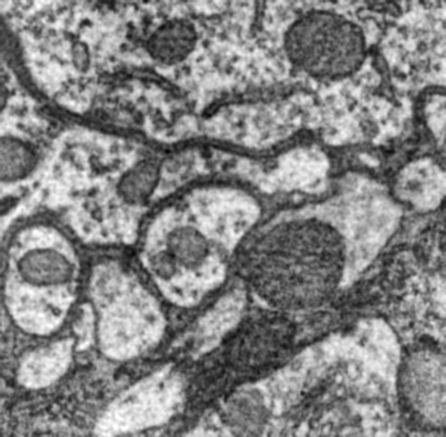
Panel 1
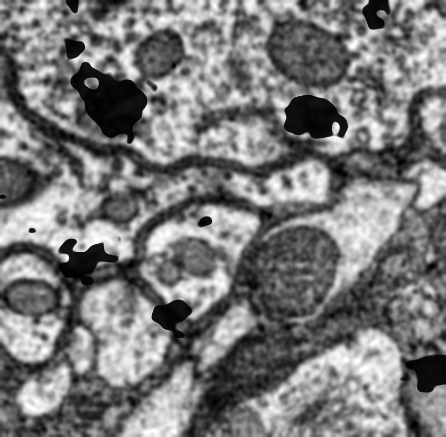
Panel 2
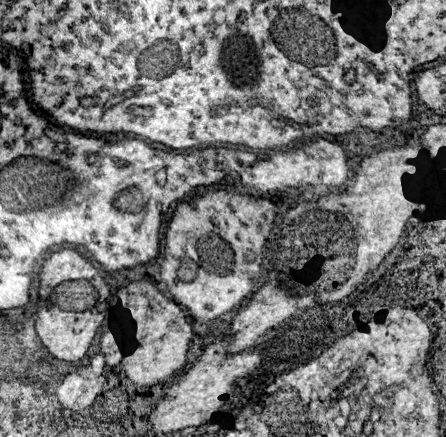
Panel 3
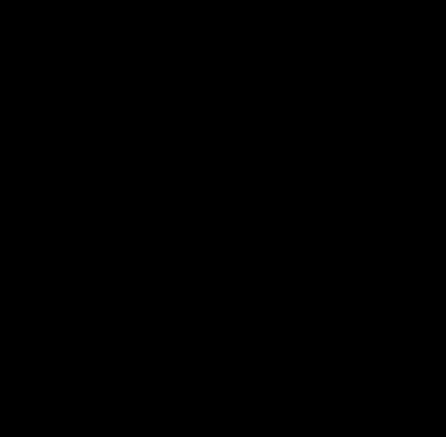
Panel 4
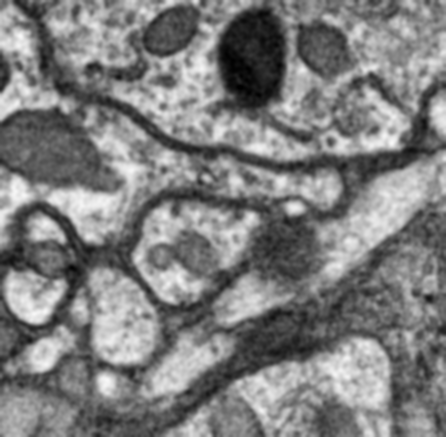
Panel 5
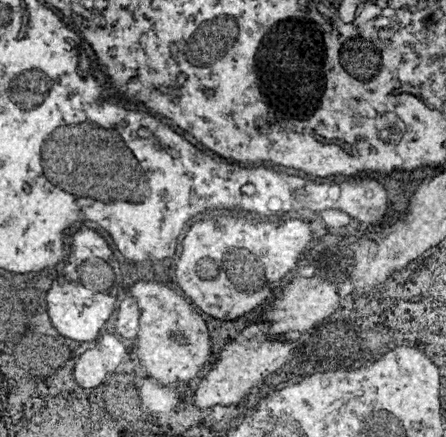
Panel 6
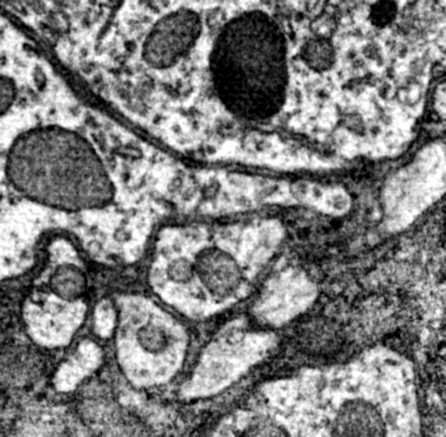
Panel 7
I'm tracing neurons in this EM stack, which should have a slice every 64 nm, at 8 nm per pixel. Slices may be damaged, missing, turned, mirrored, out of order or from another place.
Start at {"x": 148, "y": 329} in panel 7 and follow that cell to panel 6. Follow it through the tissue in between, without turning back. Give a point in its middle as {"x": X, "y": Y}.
{"x": 174, "y": 344}

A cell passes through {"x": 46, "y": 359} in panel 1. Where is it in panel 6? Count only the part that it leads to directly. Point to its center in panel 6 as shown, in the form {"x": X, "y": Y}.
{"x": 95, "y": 365}

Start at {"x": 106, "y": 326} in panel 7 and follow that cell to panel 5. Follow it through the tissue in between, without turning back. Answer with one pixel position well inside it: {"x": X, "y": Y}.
{"x": 80, "y": 308}

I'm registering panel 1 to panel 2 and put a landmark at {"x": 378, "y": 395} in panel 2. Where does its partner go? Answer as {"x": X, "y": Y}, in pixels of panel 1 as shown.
{"x": 379, "y": 385}

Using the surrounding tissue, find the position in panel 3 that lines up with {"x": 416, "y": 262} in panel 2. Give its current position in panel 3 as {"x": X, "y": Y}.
{"x": 441, "y": 236}

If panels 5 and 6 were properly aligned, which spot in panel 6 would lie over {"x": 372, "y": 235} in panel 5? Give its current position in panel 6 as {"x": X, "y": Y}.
{"x": 414, "y": 243}

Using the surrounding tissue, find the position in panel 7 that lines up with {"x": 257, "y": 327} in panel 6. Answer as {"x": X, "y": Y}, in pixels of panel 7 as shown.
{"x": 229, "y": 325}

